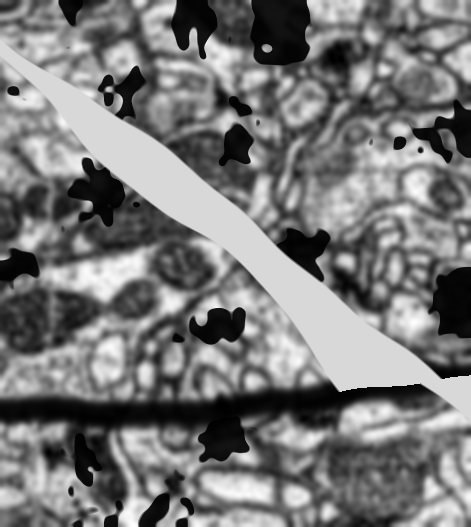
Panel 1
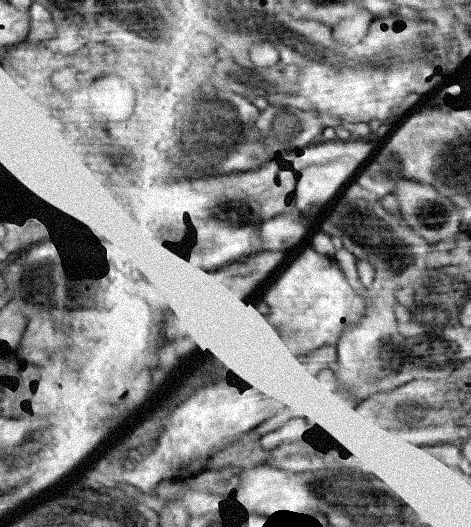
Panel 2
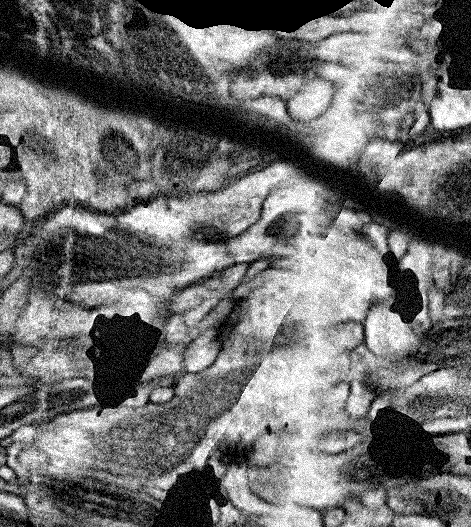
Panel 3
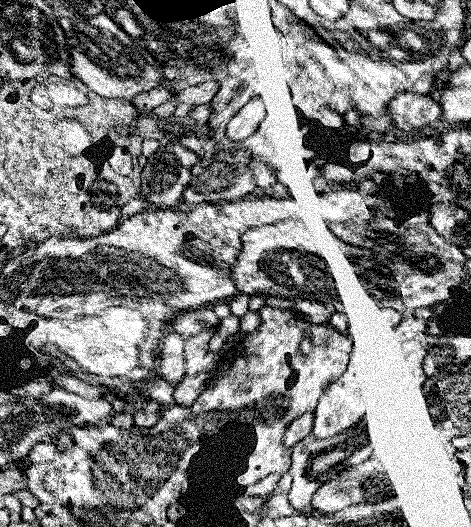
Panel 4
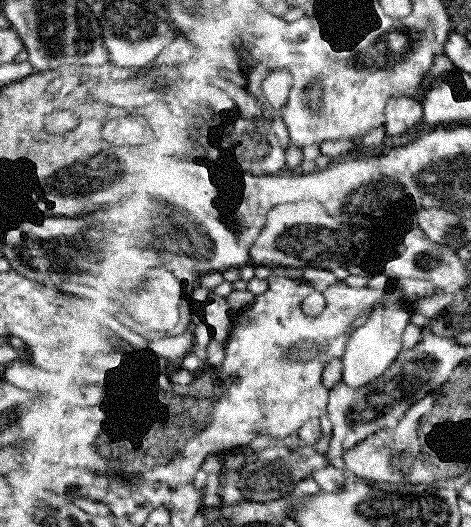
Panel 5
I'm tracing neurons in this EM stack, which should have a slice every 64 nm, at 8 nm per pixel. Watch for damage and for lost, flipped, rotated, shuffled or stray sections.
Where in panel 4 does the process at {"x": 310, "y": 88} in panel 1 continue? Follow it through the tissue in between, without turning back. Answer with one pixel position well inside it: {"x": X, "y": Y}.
{"x": 216, "y": 179}

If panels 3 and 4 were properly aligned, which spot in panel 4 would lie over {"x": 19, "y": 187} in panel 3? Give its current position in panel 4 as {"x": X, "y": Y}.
{"x": 2, "y": 227}

